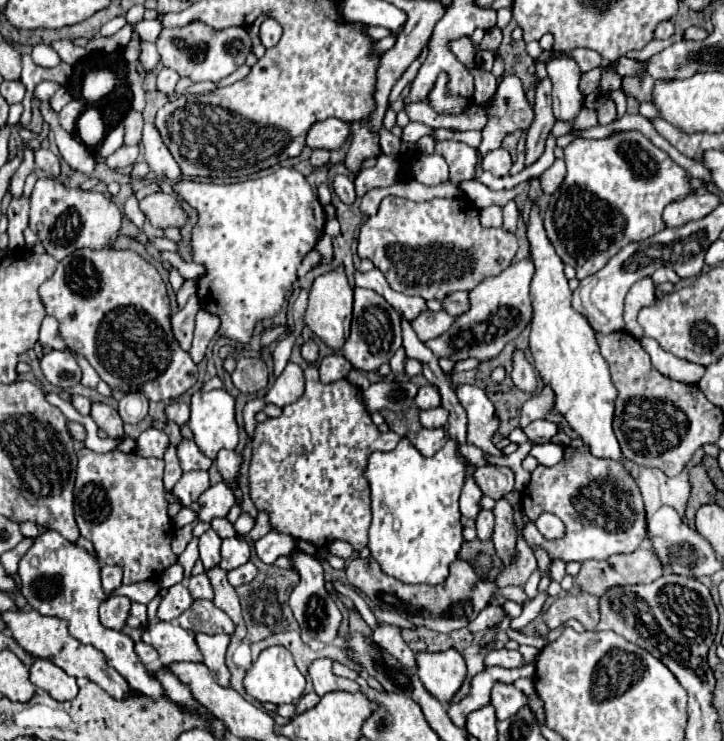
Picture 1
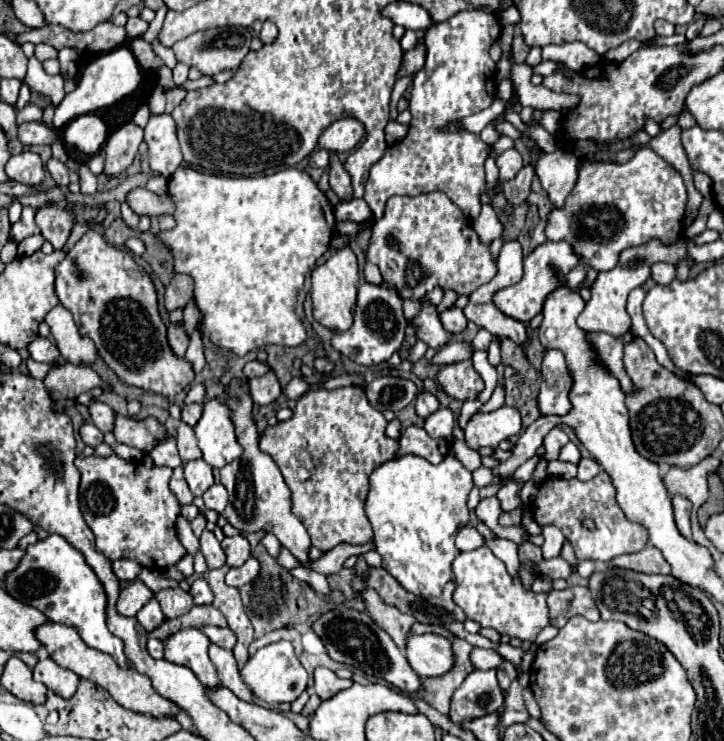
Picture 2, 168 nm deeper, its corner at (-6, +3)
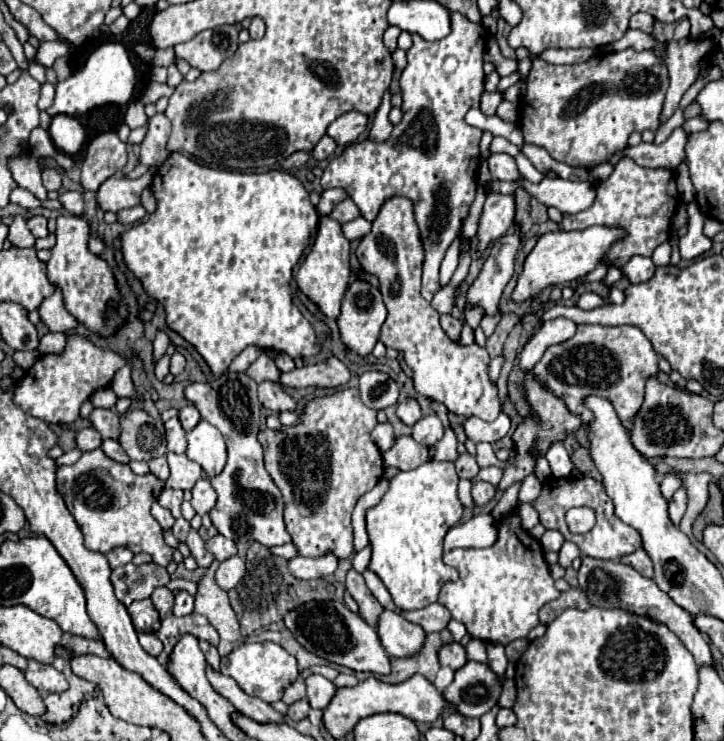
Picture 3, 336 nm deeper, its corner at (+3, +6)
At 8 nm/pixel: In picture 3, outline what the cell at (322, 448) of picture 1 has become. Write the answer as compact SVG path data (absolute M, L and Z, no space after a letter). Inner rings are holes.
M357 388L341 390L331 396L315 398L305 406L301 424L283 426L281 430L261 430L259 442L265 450L265 468L273 478L275 486L283 494L285 502L285 528L291 542L297 546L297 554L305 558L319 558L325 554L335 554L337 560L345 560L353 554L353 528L351 512L357 500L369 492L383 476L383 460L379 448L371 440L371 430L377 424L377 410L367 408Z

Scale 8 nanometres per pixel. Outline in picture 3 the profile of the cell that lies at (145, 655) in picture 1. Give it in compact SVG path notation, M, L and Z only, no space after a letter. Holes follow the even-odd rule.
M143 632L139 636L139 644L151 654L151 656L159 656L161 650L163 650L163 642L157 638L157 634L153 632Z

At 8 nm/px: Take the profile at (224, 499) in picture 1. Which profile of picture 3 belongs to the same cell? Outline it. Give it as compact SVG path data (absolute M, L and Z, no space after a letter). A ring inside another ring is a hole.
M201 478L201 480L193 486L191 492L193 492L191 506L195 508L195 512L197 512L199 516L207 514L207 512L215 506L215 502L217 502L217 494L215 494L215 490L211 488L209 478Z

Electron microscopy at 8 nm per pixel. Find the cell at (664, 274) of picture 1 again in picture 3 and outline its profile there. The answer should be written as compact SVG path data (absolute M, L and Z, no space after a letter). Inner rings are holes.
M633 256L627 264L621 266L621 272L631 284L641 284L641 282L647 282L655 274L655 264L651 258Z

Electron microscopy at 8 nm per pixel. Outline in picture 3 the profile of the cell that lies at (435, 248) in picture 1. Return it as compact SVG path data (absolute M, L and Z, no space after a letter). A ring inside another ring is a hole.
M393 198L383 204L371 232L357 248L357 260L365 272L377 276L381 282L381 294L389 314L383 322L379 340L403 354L405 364L413 372L415 390L427 398L443 402L447 410L457 416L495 420L501 412L501 402L497 396L497 386L487 374L491 360L487 350L477 344L463 346L459 342L451 342L439 326L439 314L419 294L423 246L413 218L411 200Z

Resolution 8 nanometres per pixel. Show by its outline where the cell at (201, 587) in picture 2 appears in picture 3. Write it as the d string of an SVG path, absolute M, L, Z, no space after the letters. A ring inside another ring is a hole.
M181 590L177 596L175 596L175 604L173 604L173 610L171 610L175 616L187 616L193 612L193 596L185 590Z

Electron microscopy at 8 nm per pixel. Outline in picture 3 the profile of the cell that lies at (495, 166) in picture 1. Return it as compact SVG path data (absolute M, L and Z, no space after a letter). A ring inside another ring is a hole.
M491 154L489 172L493 178L507 180L507 182L515 182L521 176L517 170L517 164L515 164L515 158L507 156L507 154Z

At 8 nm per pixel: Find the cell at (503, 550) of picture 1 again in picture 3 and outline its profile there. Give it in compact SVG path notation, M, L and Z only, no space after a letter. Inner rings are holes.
M527 372L525 380L523 380L523 398L529 404L531 414L521 420L521 424L515 428L515 432L511 436L513 448L515 448L515 462L511 466L507 466L503 472L503 478L499 482L501 490L505 490L513 482L519 482L525 476L529 476L535 470L535 456L545 456L545 452L547 452L547 448L551 448L551 444L563 442L565 436L575 434L583 424L579 420L579 416L571 414L567 410L567 406L563 404L563 400L559 400L549 388L543 386L543 382L539 382L535 376L531 376L531 372Z

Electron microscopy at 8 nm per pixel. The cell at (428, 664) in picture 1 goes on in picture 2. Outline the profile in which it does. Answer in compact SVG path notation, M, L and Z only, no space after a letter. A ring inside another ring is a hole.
M408 635L406 659L420 677L442 677L454 667L452 641L442 635Z

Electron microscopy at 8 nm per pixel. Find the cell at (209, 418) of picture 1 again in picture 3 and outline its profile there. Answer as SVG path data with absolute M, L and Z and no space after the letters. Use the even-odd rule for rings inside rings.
M201 420L187 434L187 458L201 464L203 472L213 478L223 470L227 460L227 448L221 432L207 420Z

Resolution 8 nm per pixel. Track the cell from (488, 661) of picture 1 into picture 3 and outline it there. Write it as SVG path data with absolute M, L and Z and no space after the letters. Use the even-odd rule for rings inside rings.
M451 642L451 644L441 646L437 650L437 658L439 658L441 666L449 666L451 670L459 670L467 662L465 648L459 642Z

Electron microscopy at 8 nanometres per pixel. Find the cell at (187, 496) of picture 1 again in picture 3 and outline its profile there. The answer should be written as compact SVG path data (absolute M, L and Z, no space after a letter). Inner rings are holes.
M167 452L167 462L169 462L169 468L171 468L171 476L165 482L165 488L191 490L203 474L201 466L193 460L189 460L185 454Z

